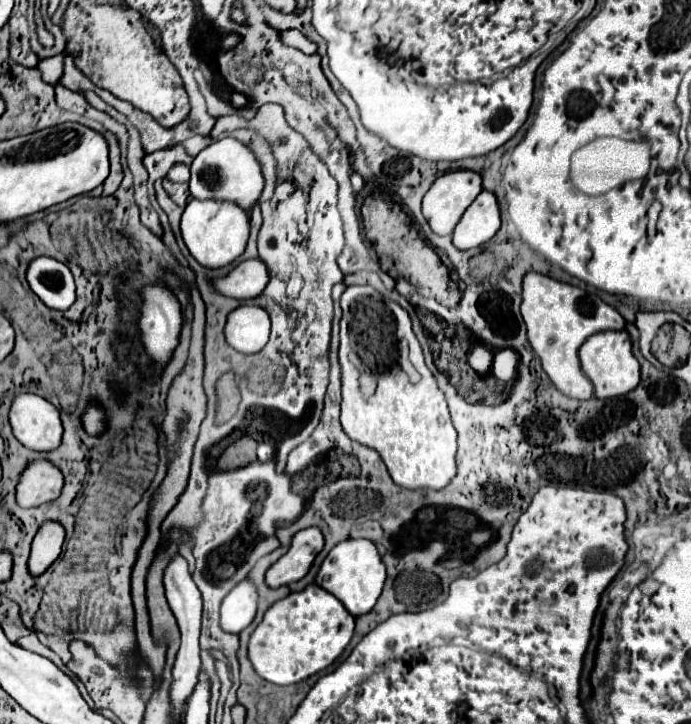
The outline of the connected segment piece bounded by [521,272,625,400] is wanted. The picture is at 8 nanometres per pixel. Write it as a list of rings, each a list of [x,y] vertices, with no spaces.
[[[529,272],[523,278],[521,314],[527,324],[529,344],[537,352],[549,380],[565,396],[575,400],[589,400],[593,396],[593,384],[579,366],[579,348],[589,336],[597,332],[623,330],[625,320],[621,318],[621,314],[613,306],[605,304],[599,296],[589,296],[577,286],[553,280],[537,272]]]

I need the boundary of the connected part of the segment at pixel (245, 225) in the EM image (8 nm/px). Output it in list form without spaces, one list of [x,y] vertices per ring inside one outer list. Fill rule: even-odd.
[[[191,200],[181,218],[181,236],[191,256],[205,268],[215,270],[231,264],[245,250],[249,238],[249,216],[233,204],[217,204],[215,200]]]

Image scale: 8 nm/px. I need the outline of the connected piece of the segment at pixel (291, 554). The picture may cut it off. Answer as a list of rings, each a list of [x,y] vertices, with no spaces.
[[[303,528],[293,536],[291,548],[285,556],[281,556],[269,570],[267,570],[267,584],[271,588],[279,588],[279,586],[287,586],[291,582],[301,580],[315,556],[321,552],[323,548],[323,534],[319,528]]]

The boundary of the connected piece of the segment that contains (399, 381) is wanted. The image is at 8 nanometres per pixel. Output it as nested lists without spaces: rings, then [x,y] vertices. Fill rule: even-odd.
[[[347,286],[341,296],[341,344],[339,344],[339,366],[341,366],[341,426],[343,432],[379,452],[395,484],[405,488],[445,488],[455,476],[455,454],[457,454],[457,432],[451,424],[449,408],[437,380],[423,362],[419,340],[411,328],[411,318],[397,302],[383,298],[373,286]]]

